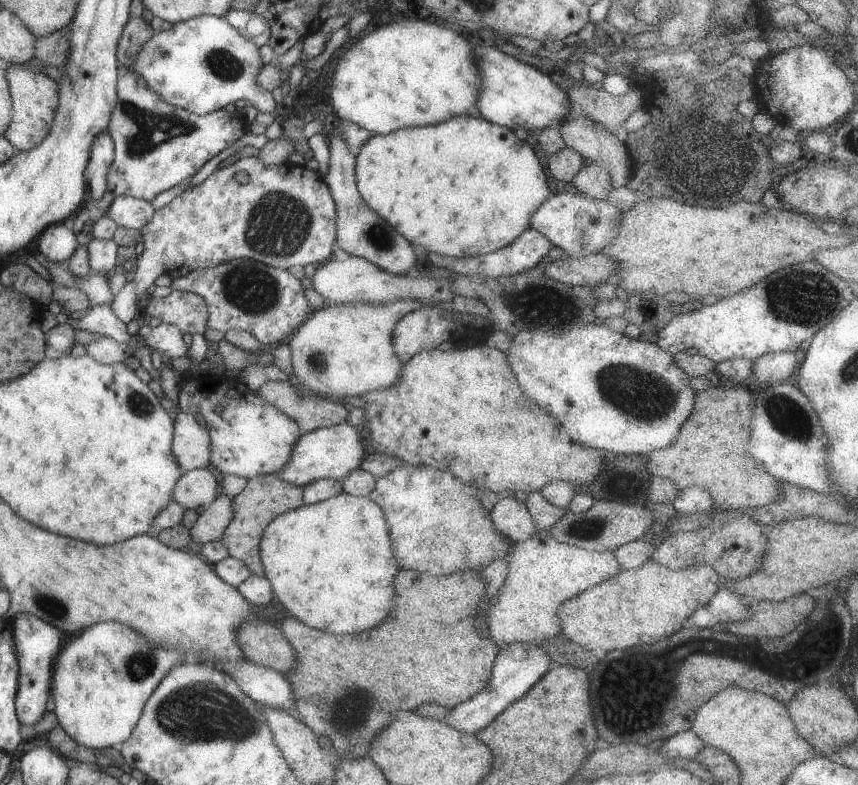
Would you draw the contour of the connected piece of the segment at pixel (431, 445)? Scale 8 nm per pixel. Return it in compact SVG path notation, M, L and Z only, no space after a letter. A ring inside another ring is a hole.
M487 345L471 346L470 348L458 348L449 349L448 351L439 351L437 349L431 349L421 351L419 354L412 356L407 362L402 364L400 369L400 375L396 378L397 383L394 383L391 387L386 389L380 389L379 391L369 391L362 394L360 398L365 402L364 405L364 419L366 420L364 430L365 439L373 448L373 452L379 452L385 456L395 457L401 460L403 463L407 463L411 466L423 466L431 467L432 469L441 471L442 473L448 473L453 478L457 478L460 481L464 481L466 485L471 485L474 488L485 488L494 493L506 490L510 494L520 494L524 496L533 491L538 491L543 485L548 485L553 479L556 481L567 481L570 483L575 482L578 487L579 482L585 484L585 482L591 482L597 472L601 470L601 464L603 464L603 458L601 458L601 452L594 448L585 448L576 442L563 442L559 440L557 432L559 432L559 424L555 418L551 418L549 414L545 414L541 408L533 406L531 402L527 402L527 398L523 398L523 392L515 380L516 374L511 372L507 360L505 360L505 353L496 349L487 348ZM465 386L467 386L467 418L465 418ZM505 420L511 420L507 422L509 426L509 432L503 430L503 422Z

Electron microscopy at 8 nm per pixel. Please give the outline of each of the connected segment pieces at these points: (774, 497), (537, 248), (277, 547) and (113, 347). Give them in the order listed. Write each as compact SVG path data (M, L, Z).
M711 386L694 393L694 405L677 434L677 440L649 454L646 470L653 477L663 477L676 484L679 491L696 486L706 490L715 505L725 509L763 507L782 500L781 482L753 460L745 450L749 442L754 396L743 388Z
M529 227L511 244L492 253L477 255L476 257L463 257L460 259L446 257L445 255L436 255L435 253L427 253L427 258L435 264L435 267L447 269L457 275L465 275L466 277L481 275L484 276L485 279L494 279L498 276L508 277L517 275L520 272L537 266L541 258L544 256L548 257L547 254L549 254L549 250L551 250L552 246L554 245L551 244L551 241L541 231Z
M339 493L330 499L284 512L267 524L258 546L264 577L291 617L306 627L333 634L363 632L381 626L389 618L397 598L393 578L398 562L390 545L384 515L381 507L367 497Z
M131 333L126 344L111 337L100 336L85 346L85 354L102 365L121 363L131 356L129 348L145 346L144 340L137 333Z

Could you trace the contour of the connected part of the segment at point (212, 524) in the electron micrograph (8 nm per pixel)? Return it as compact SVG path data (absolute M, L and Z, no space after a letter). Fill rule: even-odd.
M216 496L211 504L198 511L197 518L189 530L190 539L201 545L221 539L233 515L234 508L230 496Z

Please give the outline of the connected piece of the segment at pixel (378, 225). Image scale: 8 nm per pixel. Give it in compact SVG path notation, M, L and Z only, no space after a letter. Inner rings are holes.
M341 133L329 137L328 153L328 169L322 180L328 186L336 208L335 247L349 255L372 262L382 271L396 275L412 273L415 266L415 248L364 203L356 187L356 156L350 153Z

